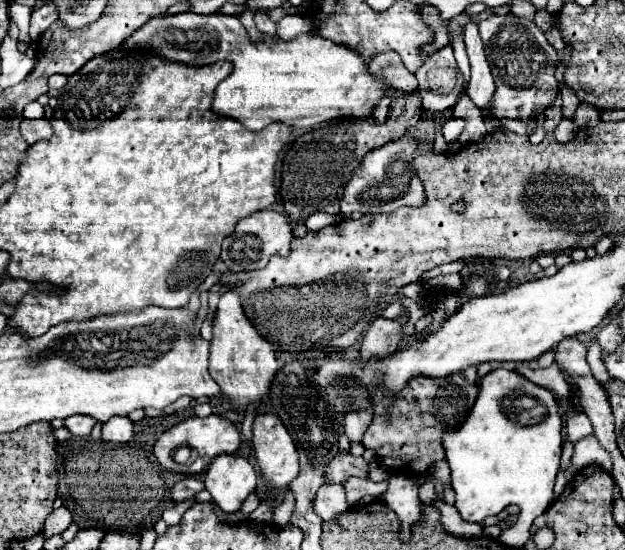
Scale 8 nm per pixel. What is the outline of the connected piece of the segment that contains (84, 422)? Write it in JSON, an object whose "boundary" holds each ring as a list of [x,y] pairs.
{"boundary":[[[82,414],[70,416],[70,418],[66,418],[66,422],[64,422],[64,426],[66,426],[74,436],[90,436],[94,424],[96,424],[96,420],[94,420],[92,416],[82,416]]]}

